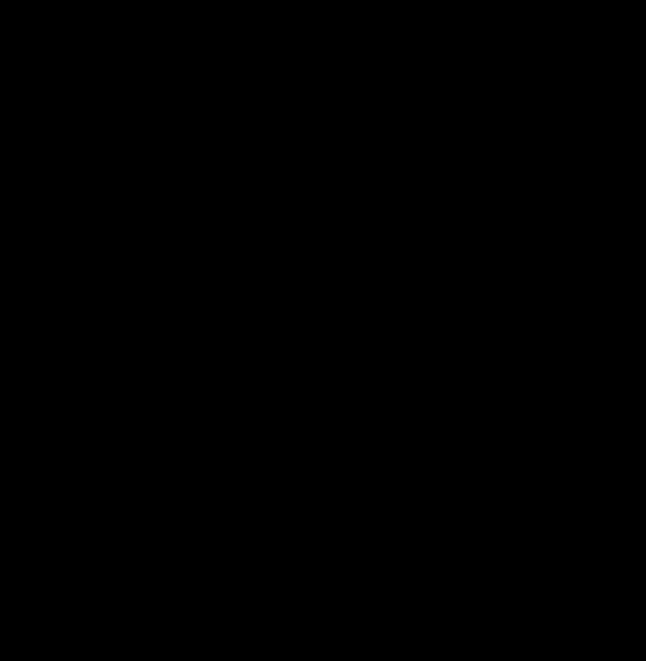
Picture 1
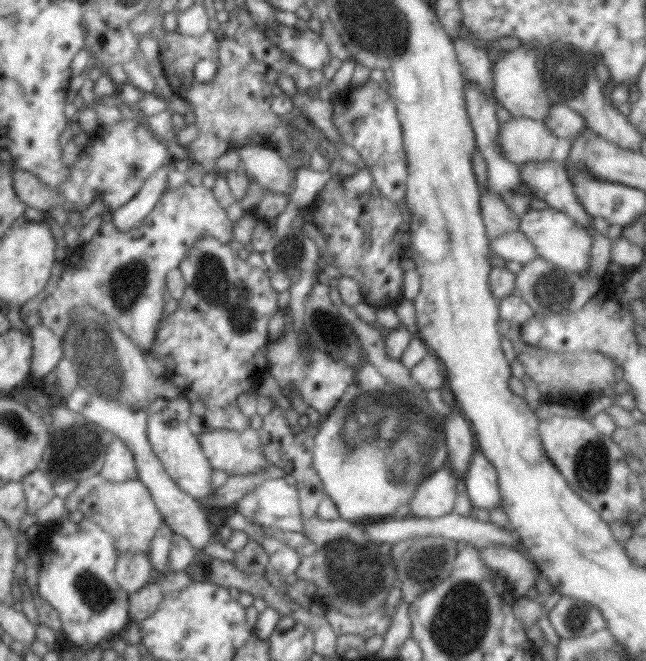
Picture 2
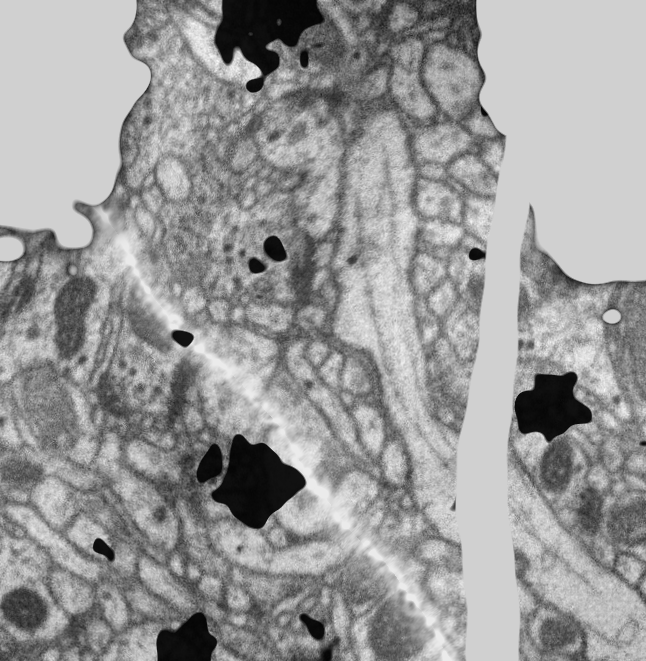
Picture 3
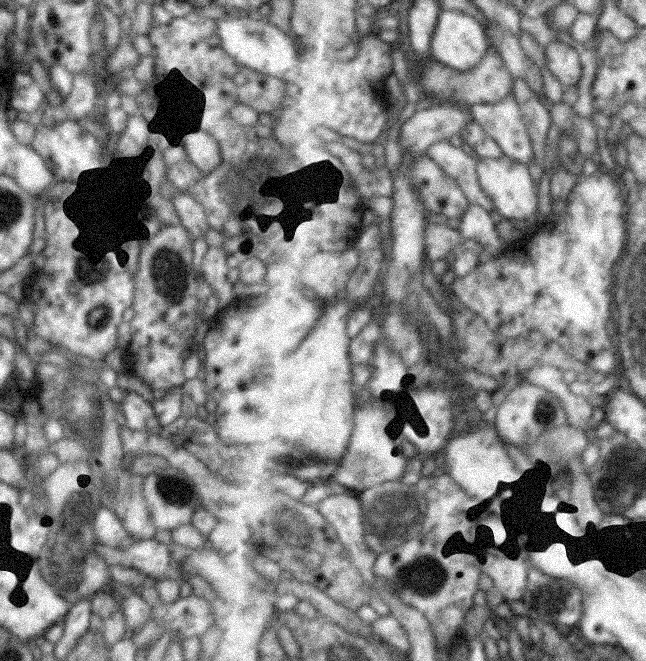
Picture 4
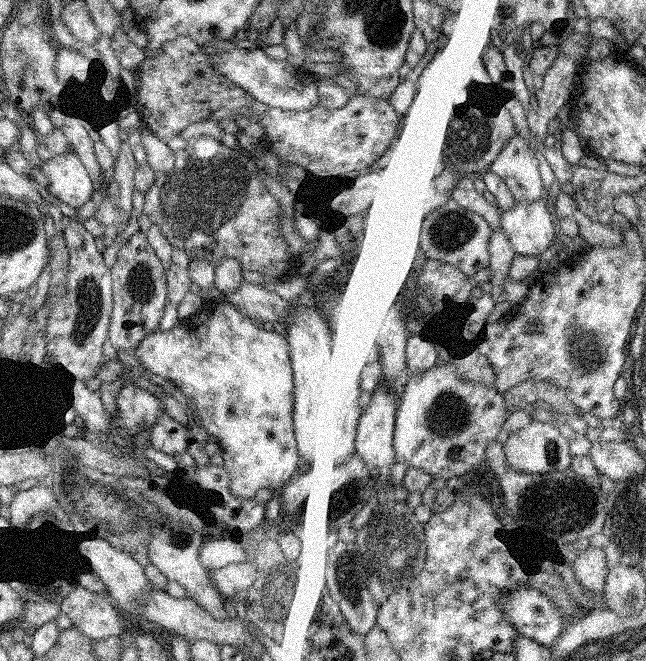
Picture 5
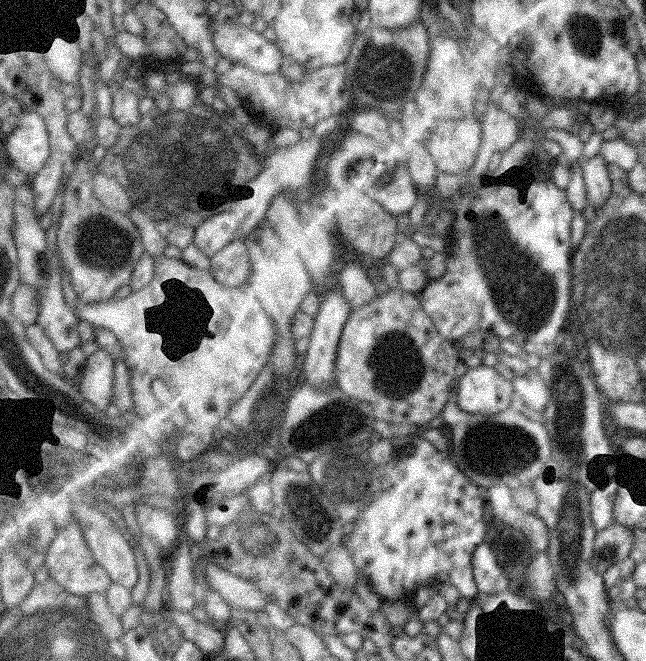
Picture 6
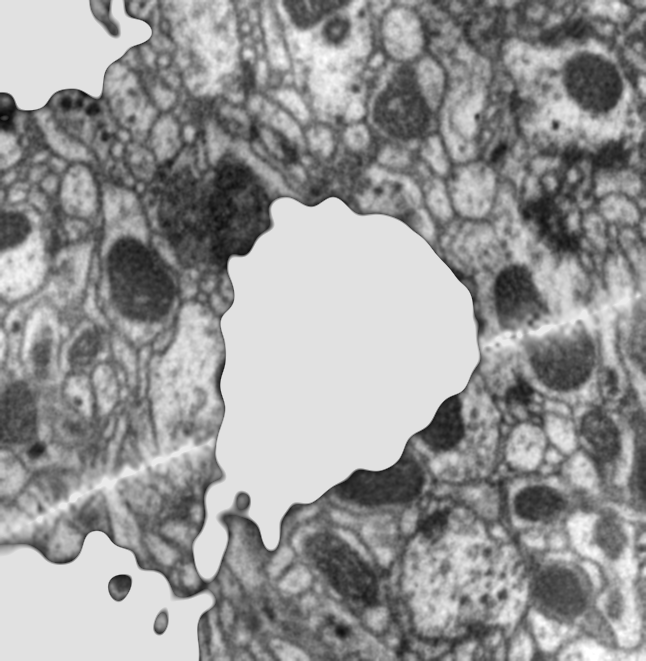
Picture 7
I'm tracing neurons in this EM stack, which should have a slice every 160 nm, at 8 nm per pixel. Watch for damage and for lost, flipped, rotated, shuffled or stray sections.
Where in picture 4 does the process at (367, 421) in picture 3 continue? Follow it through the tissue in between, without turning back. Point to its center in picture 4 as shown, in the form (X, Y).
(389, 381)

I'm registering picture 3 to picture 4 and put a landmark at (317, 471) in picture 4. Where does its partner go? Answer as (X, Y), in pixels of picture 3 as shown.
(310, 517)

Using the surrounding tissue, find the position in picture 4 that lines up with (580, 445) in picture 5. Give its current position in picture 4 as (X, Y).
(568, 393)

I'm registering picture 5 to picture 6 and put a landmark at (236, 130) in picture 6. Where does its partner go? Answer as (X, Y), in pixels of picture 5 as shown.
(252, 167)

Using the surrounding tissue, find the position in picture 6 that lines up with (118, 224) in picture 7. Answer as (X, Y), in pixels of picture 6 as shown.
(75, 181)

